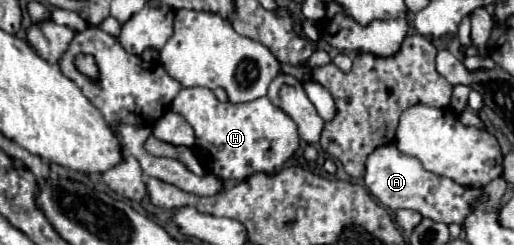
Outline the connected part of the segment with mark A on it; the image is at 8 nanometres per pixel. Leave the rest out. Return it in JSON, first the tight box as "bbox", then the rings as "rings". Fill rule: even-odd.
{"bbox":[367,145,481,225],"rings":[[[383,145],[377,147],[367,157],[367,187],[385,207],[389,209],[411,209],[421,213],[423,217],[437,221],[437,223],[457,223],[463,225],[465,215],[473,209],[473,203],[481,199],[481,187],[465,187],[455,183],[449,177],[433,175],[431,171],[425,171],[417,159],[411,155],[399,153],[395,145]]]}

